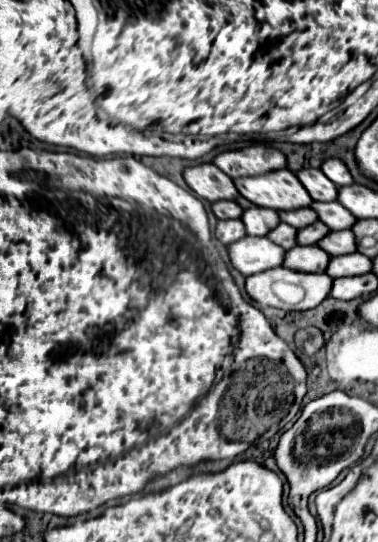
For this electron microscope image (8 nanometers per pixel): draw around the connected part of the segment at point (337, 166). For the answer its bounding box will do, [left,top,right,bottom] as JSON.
[320,158,354,186]

